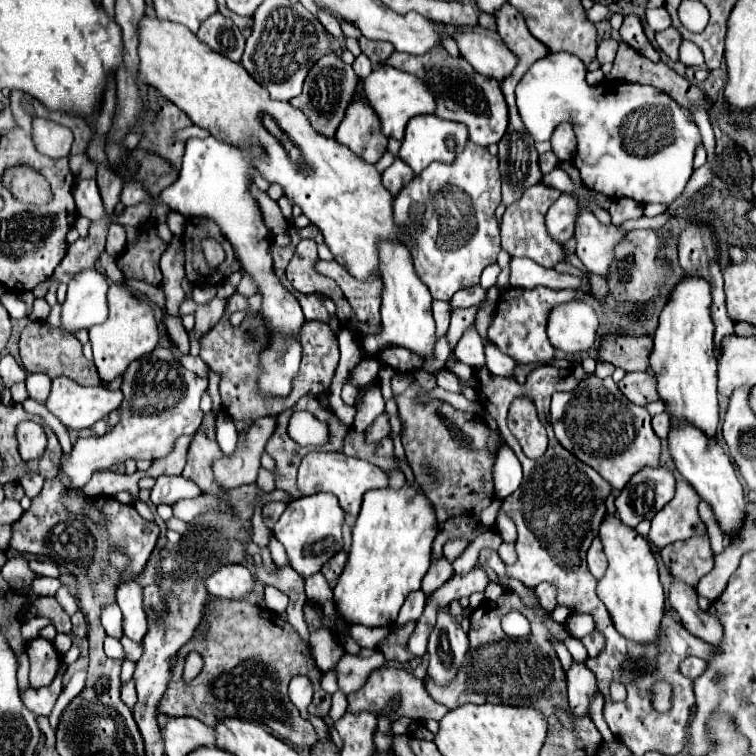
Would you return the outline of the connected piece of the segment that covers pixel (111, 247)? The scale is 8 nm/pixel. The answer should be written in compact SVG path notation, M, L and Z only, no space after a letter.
M111 223L109 225L109 233L107 233L107 247L105 247L105 251L113 259L117 259L125 251L125 247L127 247L127 241L125 241L125 229L123 229L123 225Z

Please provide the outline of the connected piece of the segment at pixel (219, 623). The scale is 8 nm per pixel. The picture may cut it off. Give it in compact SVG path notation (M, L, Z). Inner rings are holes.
M215 599L215 601L207 603L207 609L211 611L209 635L205 641L191 639L179 653L179 663L173 669L175 677L169 679L169 689L157 705L159 713L165 713L169 717L189 715L209 727L215 727L217 721L221 721L223 717L241 717L241 719L249 719L249 721L257 721L261 725L267 725L271 731L281 735L281 739L285 739L285 741L291 741L295 745L313 747L317 743L317 733L315 733L313 725L307 719L301 719L299 711L293 707L293 703L287 697L287 685L289 685L291 677L309 675L309 651L303 645L297 631L289 623L281 621L281 617L277 613L257 607L257 605L251 605L247 601ZM191 651L197 651L203 657L205 665L203 665L203 673L199 673L193 681L185 681L183 667L185 667L185 657Z

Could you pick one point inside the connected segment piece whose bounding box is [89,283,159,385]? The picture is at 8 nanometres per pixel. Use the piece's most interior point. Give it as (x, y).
(130, 332)

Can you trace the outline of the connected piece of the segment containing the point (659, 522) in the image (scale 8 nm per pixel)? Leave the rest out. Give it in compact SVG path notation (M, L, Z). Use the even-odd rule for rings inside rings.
M677 481L675 497L651 519L649 539L657 547L683 541L687 537L705 535L705 525L697 515L697 505L701 503L699 493L687 481Z

